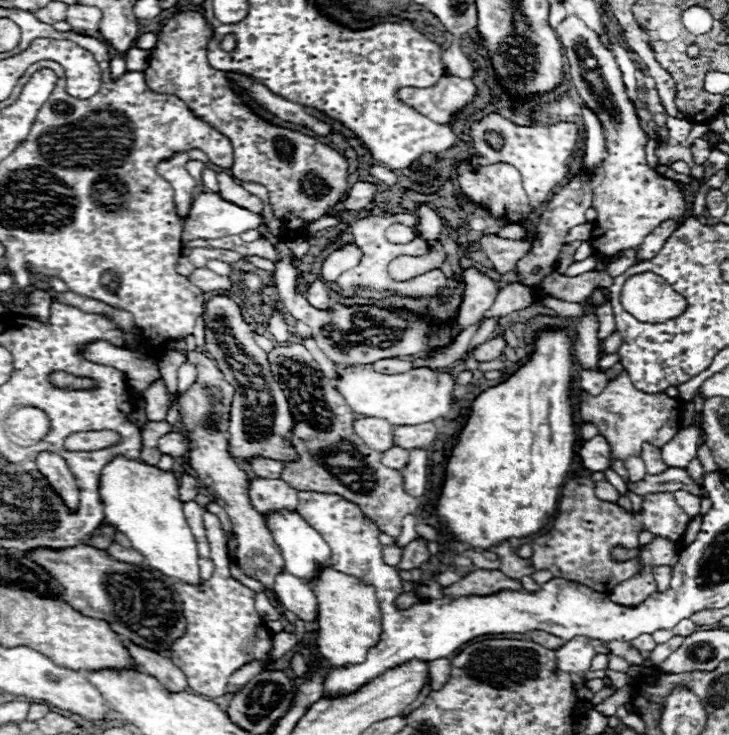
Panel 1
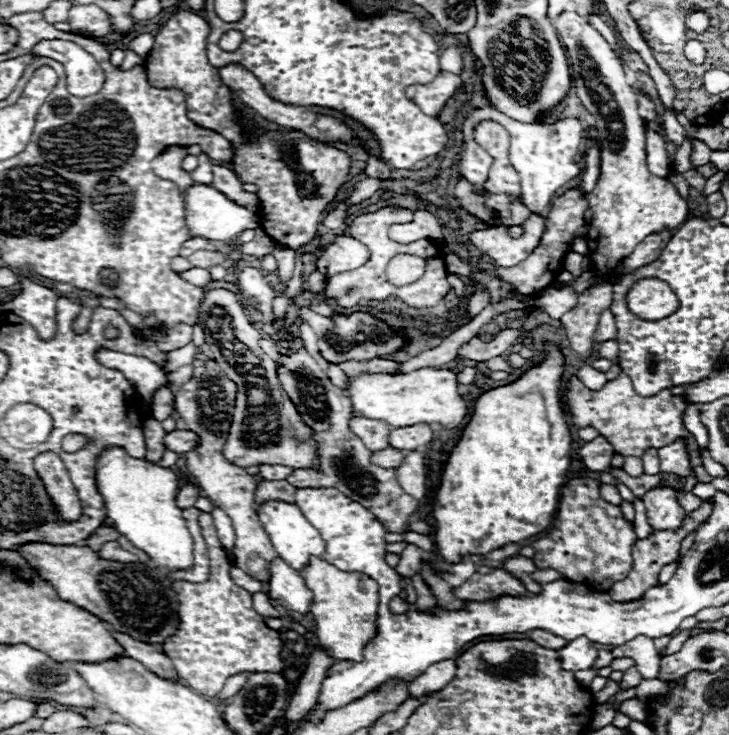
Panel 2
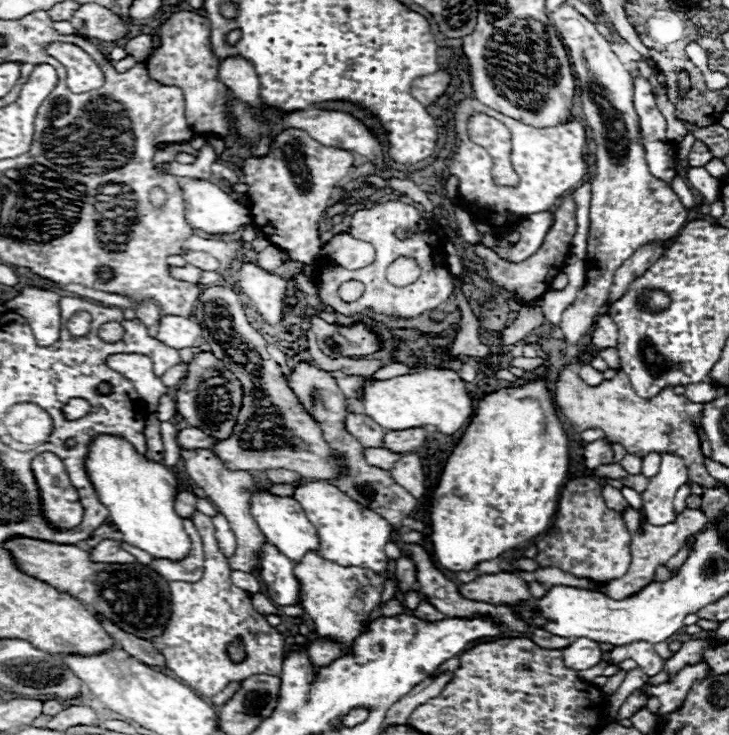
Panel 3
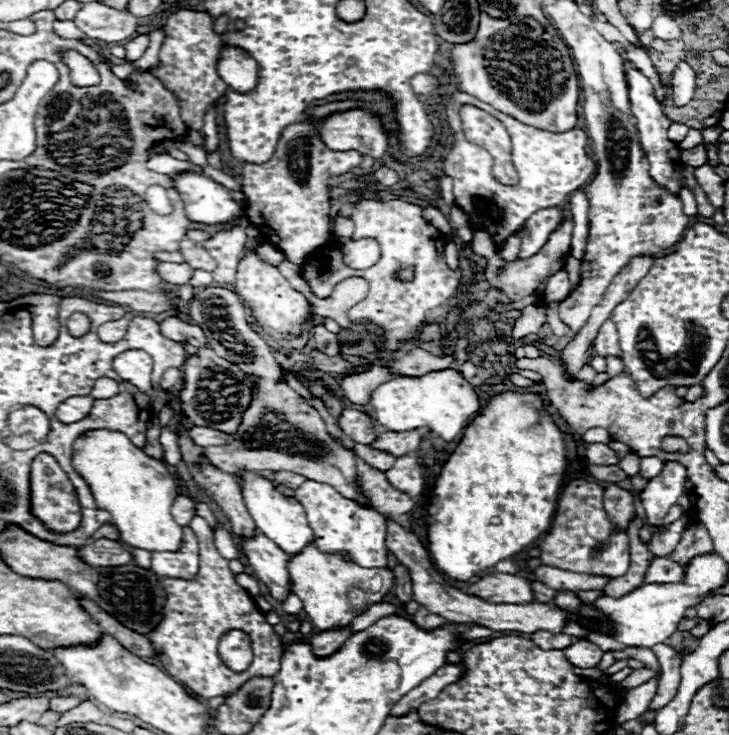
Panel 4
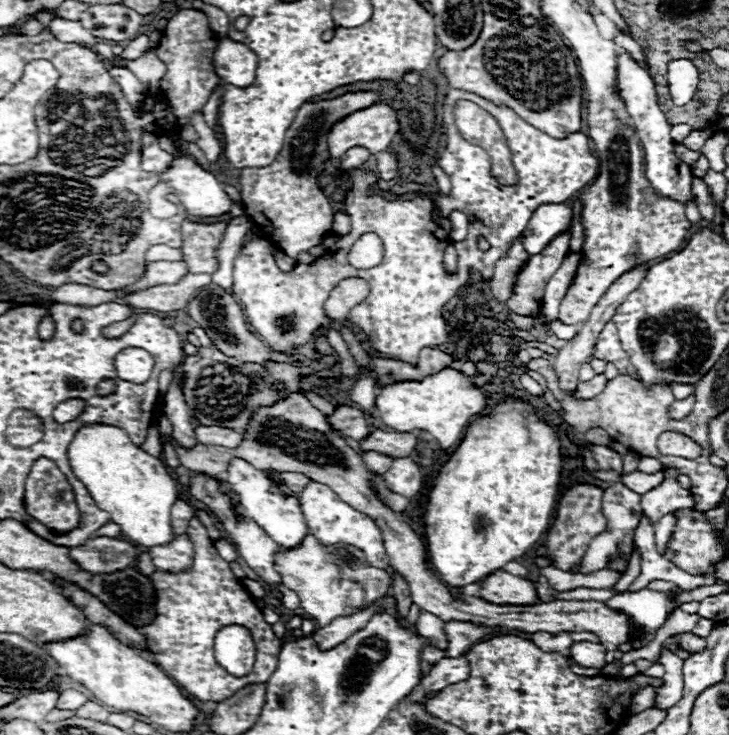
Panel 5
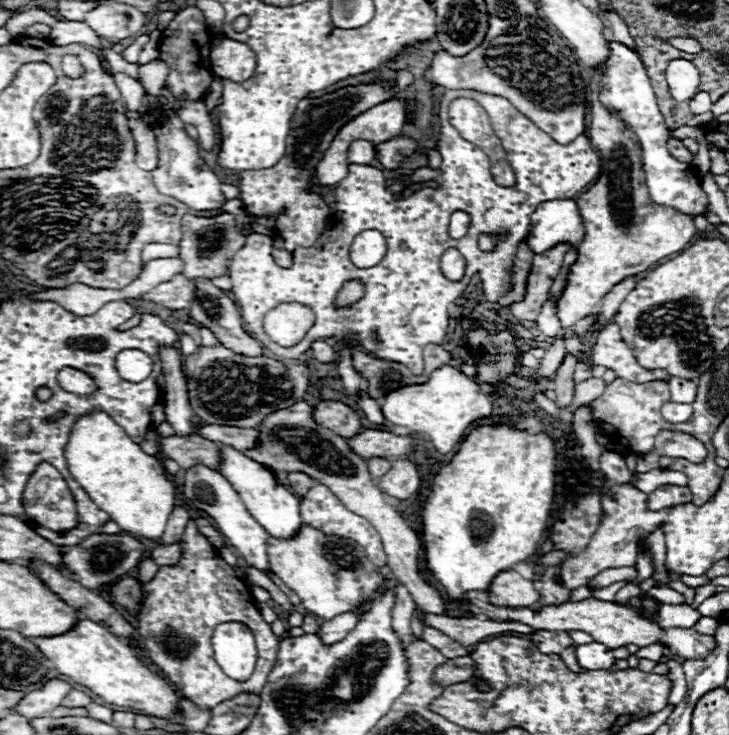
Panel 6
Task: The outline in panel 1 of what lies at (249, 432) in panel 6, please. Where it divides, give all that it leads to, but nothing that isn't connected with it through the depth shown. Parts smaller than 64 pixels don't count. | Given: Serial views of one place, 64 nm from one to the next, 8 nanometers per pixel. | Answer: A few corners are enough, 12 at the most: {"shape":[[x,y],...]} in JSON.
{"shape":[[168,432],[158,440],[162,454],[174,458],[190,448],[190,440],[184,434]]}

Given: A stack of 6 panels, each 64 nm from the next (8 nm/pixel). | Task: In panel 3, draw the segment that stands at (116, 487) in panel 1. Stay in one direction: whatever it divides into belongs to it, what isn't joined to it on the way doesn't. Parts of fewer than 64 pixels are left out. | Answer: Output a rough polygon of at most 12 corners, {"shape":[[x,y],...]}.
{"shape":[[112,434],[86,474],[122,540],[180,560],[176,478]]}

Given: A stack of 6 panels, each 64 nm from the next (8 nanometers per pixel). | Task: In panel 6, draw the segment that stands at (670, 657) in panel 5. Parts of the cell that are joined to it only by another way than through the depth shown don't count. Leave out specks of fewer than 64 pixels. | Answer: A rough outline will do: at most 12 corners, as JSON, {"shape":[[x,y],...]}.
{"shape":[[670,660],[672,692],[668,704],[678,704],[688,692],[680,662]]}

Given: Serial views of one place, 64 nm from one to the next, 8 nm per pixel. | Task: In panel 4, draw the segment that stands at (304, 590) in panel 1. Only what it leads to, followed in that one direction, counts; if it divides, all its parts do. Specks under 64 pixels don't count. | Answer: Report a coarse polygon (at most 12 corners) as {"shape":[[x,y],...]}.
{"shape":[[258,530],[240,548],[278,602],[290,592],[288,554]]}

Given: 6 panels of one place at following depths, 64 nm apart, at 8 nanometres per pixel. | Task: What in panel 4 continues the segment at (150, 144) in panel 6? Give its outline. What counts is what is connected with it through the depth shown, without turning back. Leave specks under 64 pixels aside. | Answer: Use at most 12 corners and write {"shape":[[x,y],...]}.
{"shape":[[156,146],[148,150],[146,166],[160,174],[184,168],[200,172],[190,162],[180,162],[170,154],[158,154]]}

